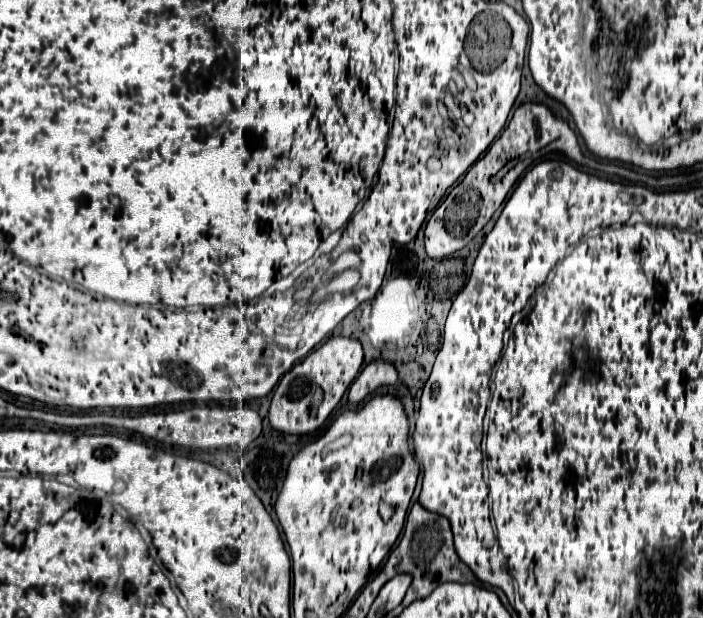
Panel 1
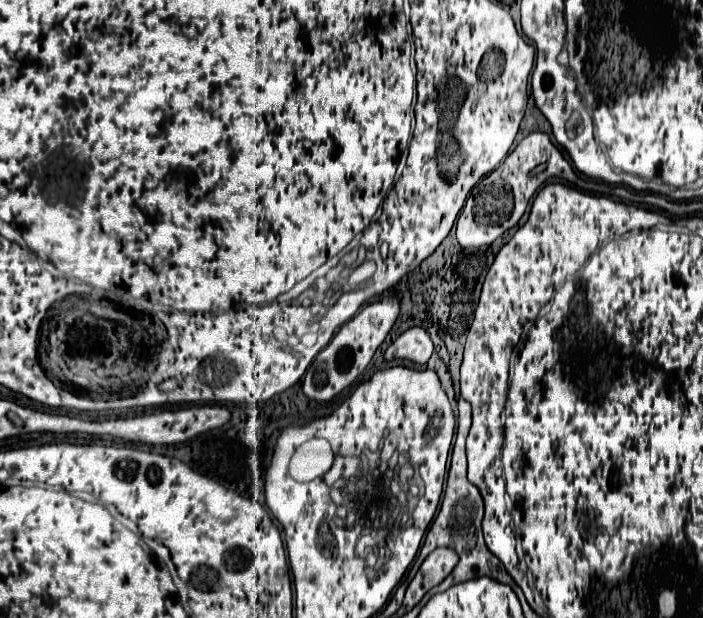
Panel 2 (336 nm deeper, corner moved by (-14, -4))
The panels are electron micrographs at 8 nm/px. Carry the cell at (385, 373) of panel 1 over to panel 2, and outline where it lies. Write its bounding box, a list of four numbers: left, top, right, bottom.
[385,326,433,364]

